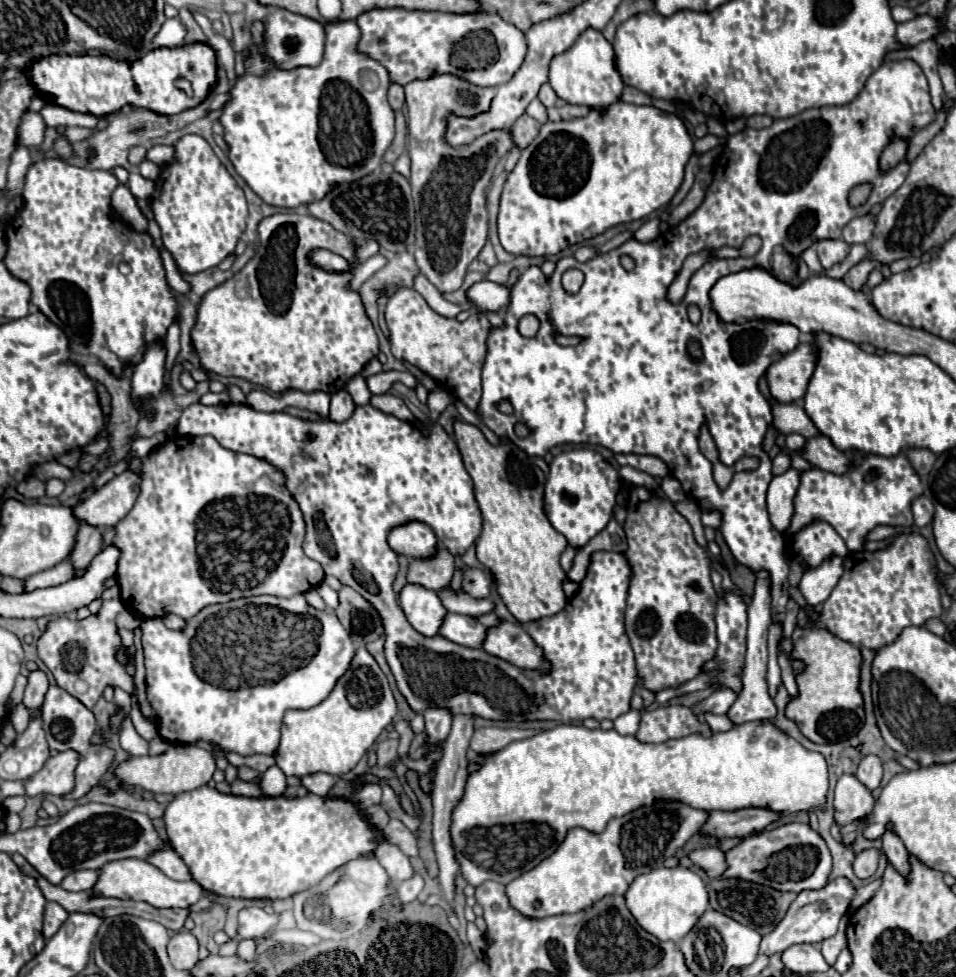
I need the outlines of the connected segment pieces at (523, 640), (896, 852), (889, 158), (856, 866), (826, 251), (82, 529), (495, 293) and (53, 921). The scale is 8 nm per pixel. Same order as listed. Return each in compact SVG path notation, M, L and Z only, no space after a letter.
M499 620L499 626L487 628L487 640L483 640L483 650L519 668L537 668L543 672L547 672L549 668L541 648L531 640L525 628L507 620Z
M887 824L887 832L883 832L883 836L881 836L881 844L883 844L883 852L885 852L887 860L889 860L901 874L907 874L907 872L909 872L907 848L905 848L903 842L899 840L899 836L895 836L895 832L891 832L891 824Z
M895 138L881 154L881 160L879 160L879 170L881 174L885 174L887 170L891 170L893 166L897 166L899 162L905 160L905 152L907 152L907 142L905 140L899 140Z
M865 848L857 854L855 862L853 862L853 870L859 878L871 878L877 870L877 864L879 864L879 858L881 858L881 850L877 848Z
M819 240L819 258L823 268L831 268L835 262L845 260L849 254L849 244L845 240Z
M81 524L79 526L79 534L77 534L77 544L71 552L69 562L79 568L85 570L89 566L89 562L93 560L95 554L99 554L103 548L103 532L101 528L95 528L91 524Z
M513 269L507 284L497 284L497 282L491 282L491 280L475 282L465 292L465 296L467 296L467 300L471 304L475 304L477 310L499 312L499 310L503 310L507 306L507 300L509 300L509 294L511 294L511 286L515 284L519 275L519 271Z
M47 902L45 906L45 922L43 922L43 938L49 940L59 928L61 924L67 920L67 910L55 902Z

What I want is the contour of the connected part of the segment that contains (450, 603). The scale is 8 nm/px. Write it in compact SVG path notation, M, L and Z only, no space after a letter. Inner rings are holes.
M451 586L439 590L437 596L441 598L441 604L445 606L447 612L457 612L457 614L467 614L467 616L481 616L481 614L493 610L491 598L475 600L473 596L467 596L467 592L453 590Z

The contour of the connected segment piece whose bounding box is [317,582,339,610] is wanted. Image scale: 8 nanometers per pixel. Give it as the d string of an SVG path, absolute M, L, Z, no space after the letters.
M323 582L323 584L317 588L317 592L319 592L319 594L321 594L321 598L325 600L327 608L331 608L331 610L335 610L335 608L337 608L337 604L339 604L339 602L337 602L337 592L335 592L333 588L329 588L329 586Z

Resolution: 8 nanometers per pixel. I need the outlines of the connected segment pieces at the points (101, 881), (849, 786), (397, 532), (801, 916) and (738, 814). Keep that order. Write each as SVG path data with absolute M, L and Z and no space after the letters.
M139 858L107 862L103 868L99 868L99 878L93 890L99 892L101 896L111 896L119 900L143 900L155 908L189 908L201 898L201 886L195 880L187 882L171 880L157 866Z
M845 774L837 780L833 810L835 810L835 822L839 824L843 834L841 838L843 848L851 850L863 828L863 820L871 816L873 804L875 800L871 792L855 776Z
M411 520L411 524L401 524L399 528L391 528L387 534L389 546L407 558L427 558L435 554L437 538L433 528L419 520Z
M835 878L829 880L823 888L819 890L807 890L807 892L799 892L797 900L791 904L791 908L787 910L785 918L775 926L775 930L771 930L767 936L761 938L759 944L759 954L765 956L773 956L777 952L787 950L793 944L815 944L815 942L823 942L831 936L835 936L839 920L843 918L843 914L847 912L851 898L855 896L855 886L851 880L847 878Z
M741 808L735 812L711 812L709 822L703 826L703 834L717 838L743 838L751 832L759 832L771 822L779 820L781 812L771 812L769 808Z

